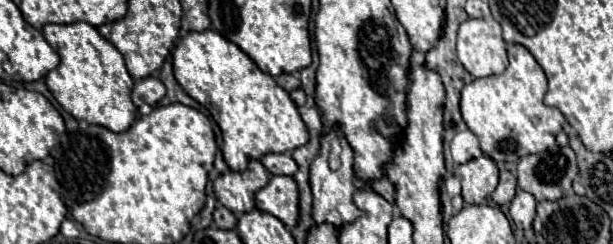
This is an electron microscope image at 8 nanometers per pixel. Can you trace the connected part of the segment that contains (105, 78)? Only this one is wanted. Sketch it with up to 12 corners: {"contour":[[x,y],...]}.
{"contour":[[88,23],[44,25],[60,107],[114,133],[136,121],[134,81]]}

